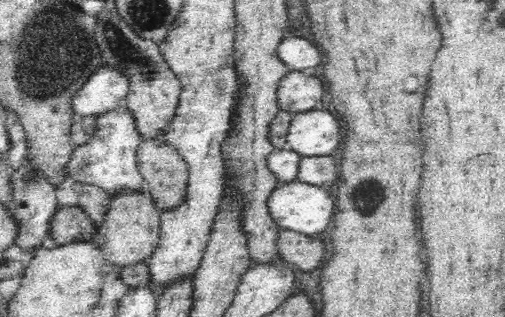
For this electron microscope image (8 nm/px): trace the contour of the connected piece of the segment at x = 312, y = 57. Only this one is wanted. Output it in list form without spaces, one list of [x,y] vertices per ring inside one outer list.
[[[290,36],[282,39],[277,48],[278,56],[288,71],[312,72],[322,64],[322,49],[312,39]]]

